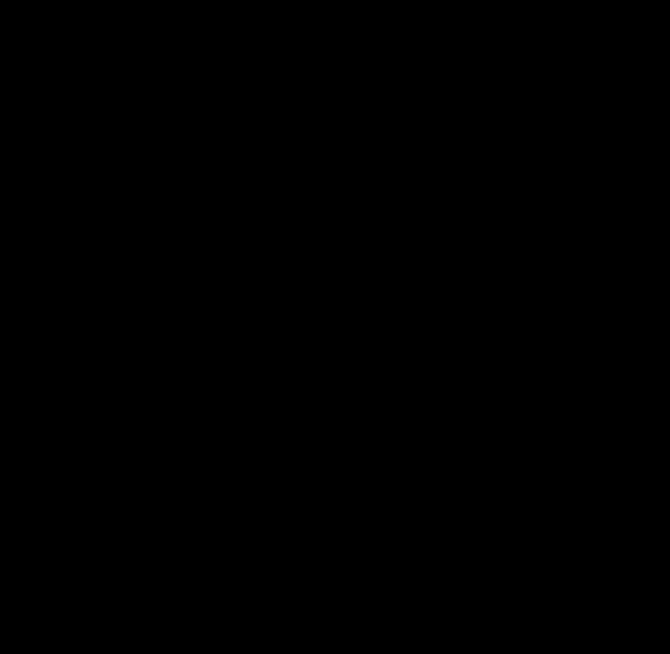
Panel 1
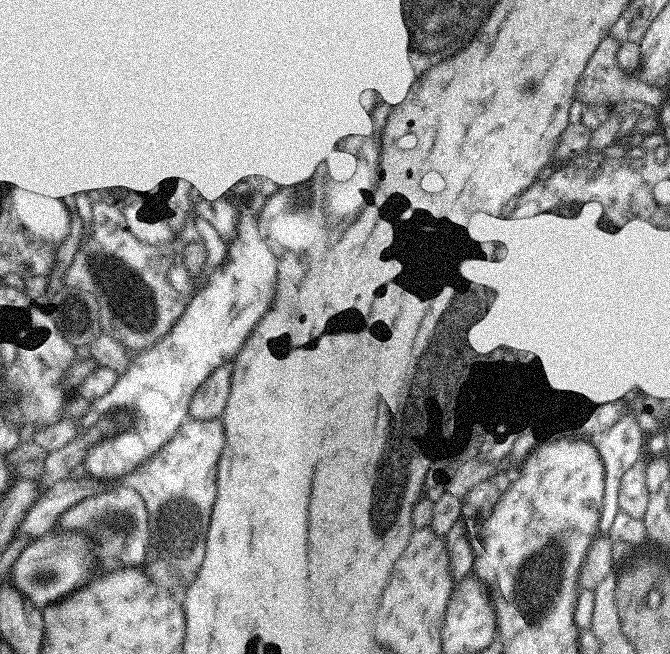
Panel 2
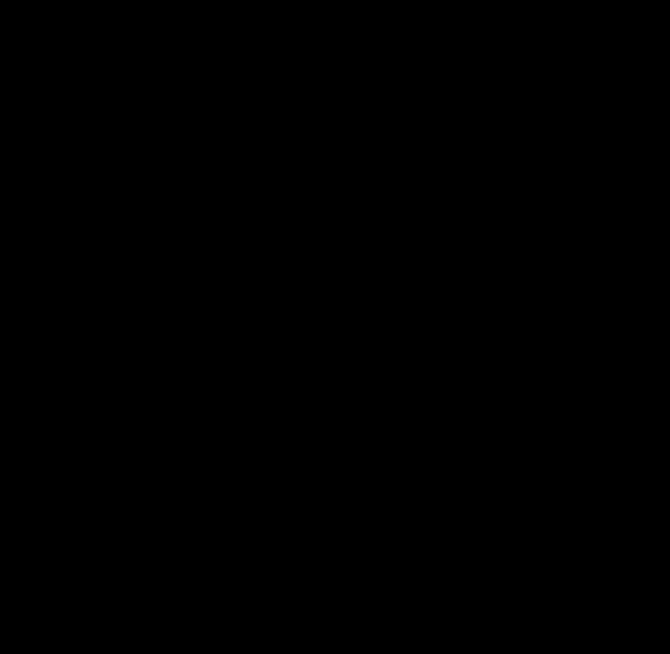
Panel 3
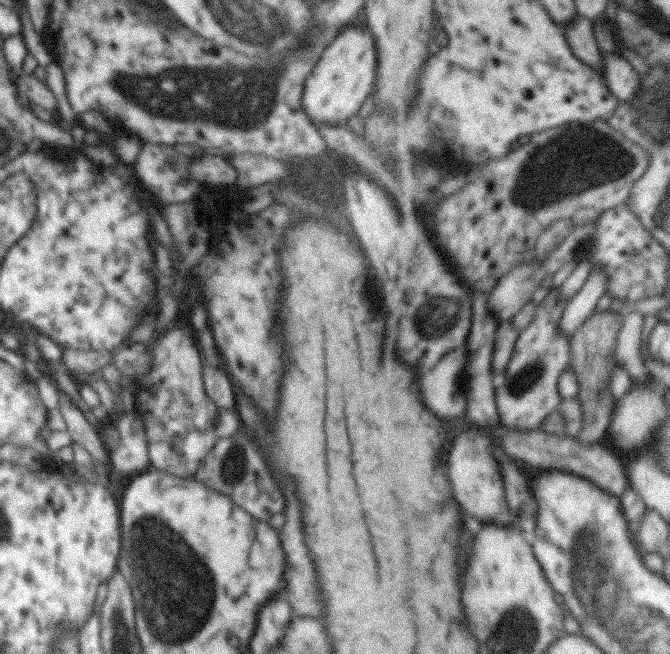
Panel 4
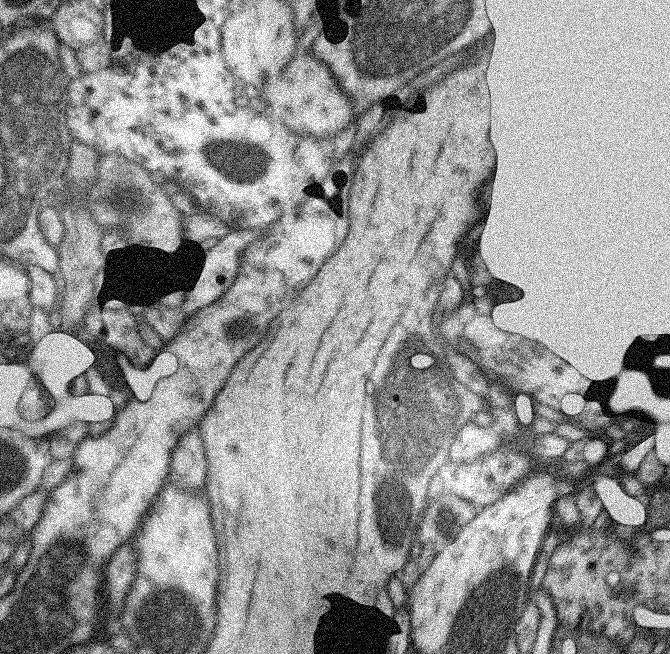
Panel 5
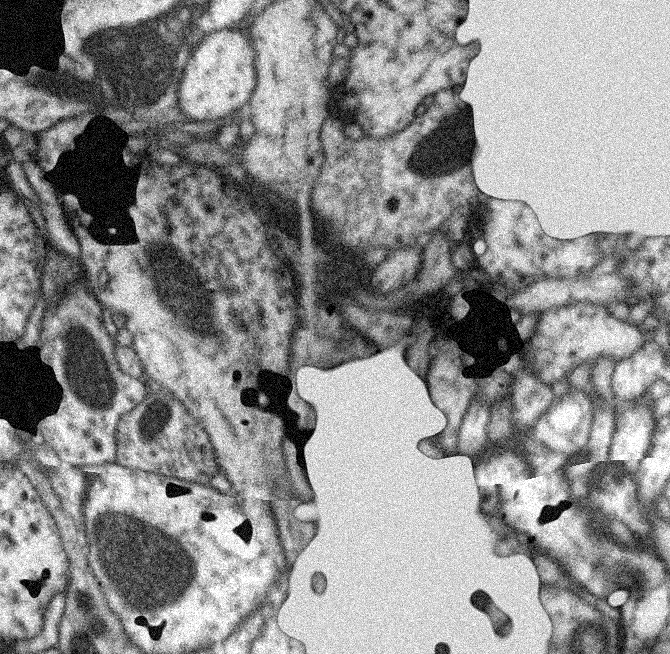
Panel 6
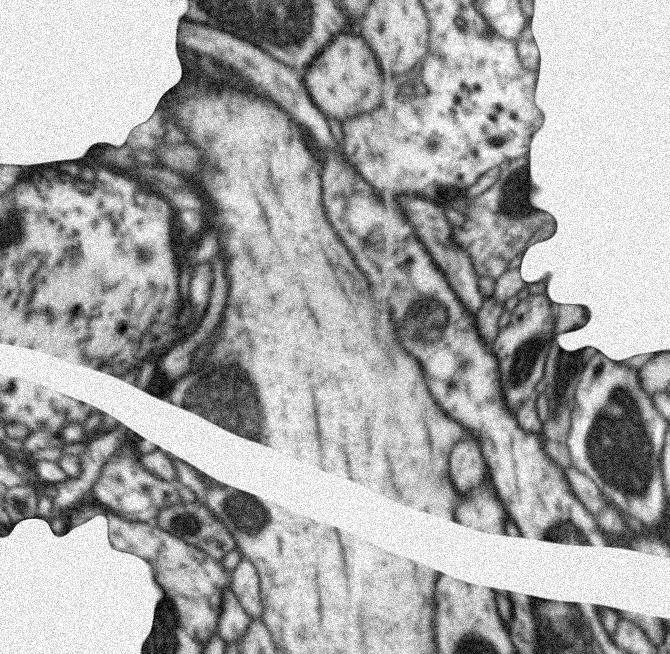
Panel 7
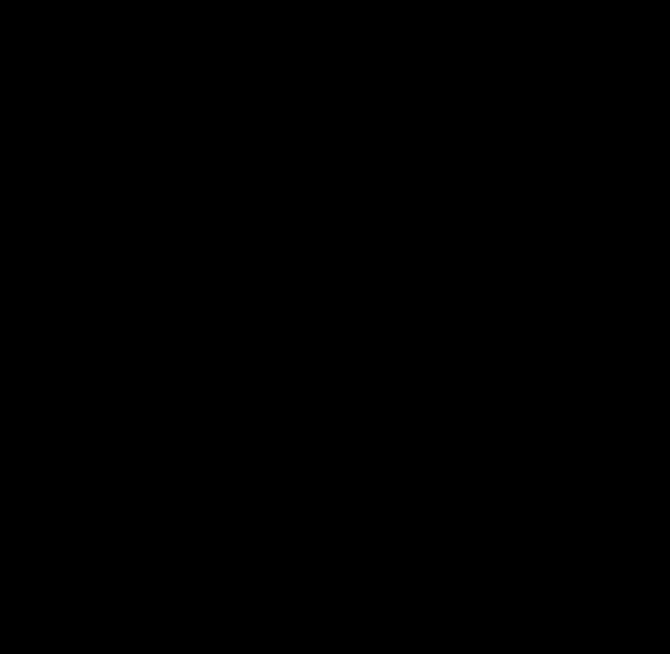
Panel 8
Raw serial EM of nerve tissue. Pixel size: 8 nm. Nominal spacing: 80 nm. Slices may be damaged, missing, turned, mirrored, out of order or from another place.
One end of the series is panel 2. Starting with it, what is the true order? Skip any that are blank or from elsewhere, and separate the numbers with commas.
2, 5, 7, 4, 6

